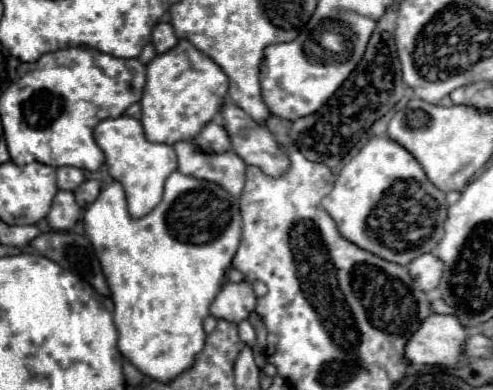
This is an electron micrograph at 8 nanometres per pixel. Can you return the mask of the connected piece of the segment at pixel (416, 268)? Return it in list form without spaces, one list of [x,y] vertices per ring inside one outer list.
[[[428,252],[428,254],[418,256],[418,260],[412,260],[408,264],[408,270],[410,270],[416,286],[424,292],[430,292],[440,284],[444,264],[442,264],[442,260],[438,260],[438,256]]]

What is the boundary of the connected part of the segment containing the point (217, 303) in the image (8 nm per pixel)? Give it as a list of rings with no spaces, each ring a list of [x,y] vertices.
[[[238,282],[238,284],[224,284],[222,290],[218,292],[216,300],[210,306],[210,314],[214,318],[222,318],[228,322],[242,322],[246,320],[254,308],[256,308],[256,294],[252,290],[250,282]]]

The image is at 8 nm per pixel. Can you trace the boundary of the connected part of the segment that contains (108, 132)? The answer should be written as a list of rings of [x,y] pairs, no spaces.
[[[120,116],[120,118],[108,118],[102,120],[94,128],[96,144],[106,154],[108,172],[114,180],[118,180],[128,198],[128,212],[132,218],[142,218],[146,212],[150,212],[160,200],[164,192],[164,182],[170,176],[170,172],[176,170],[176,154],[174,148],[168,144],[150,144],[144,136],[144,128],[140,120],[132,116]]]

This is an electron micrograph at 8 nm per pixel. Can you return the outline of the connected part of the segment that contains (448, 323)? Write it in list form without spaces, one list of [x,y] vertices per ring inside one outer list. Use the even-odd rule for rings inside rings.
[[[432,314],[406,344],[406,358],[414,364],[454,366],[462,358],[468,328],[458,324],[456,316]]]

